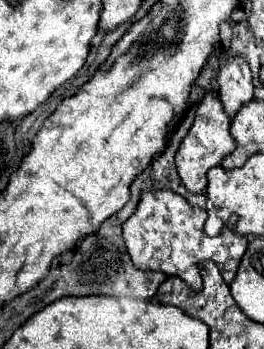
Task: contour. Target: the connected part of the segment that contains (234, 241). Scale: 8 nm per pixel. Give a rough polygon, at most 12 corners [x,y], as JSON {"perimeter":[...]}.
{"perimeter":[[170,190],[142,192],[124,222],[138,270],[202,288],[212,260],[226,284],[248,240],[204,234],[206,210]]}

